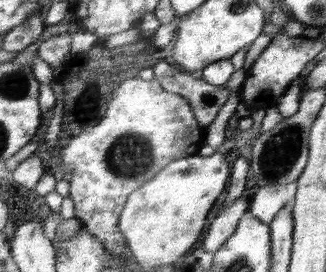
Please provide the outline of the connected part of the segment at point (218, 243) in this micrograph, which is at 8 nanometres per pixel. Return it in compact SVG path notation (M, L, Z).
M240 197L236 202L226 207L214 217L214 223L209 229L203 247L215 254L227 244L233 234L239 229L239 224L250 210L251 199Z

